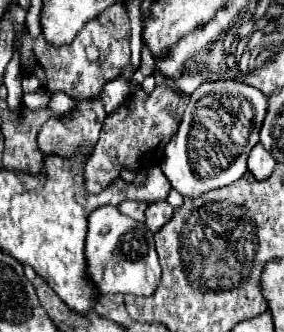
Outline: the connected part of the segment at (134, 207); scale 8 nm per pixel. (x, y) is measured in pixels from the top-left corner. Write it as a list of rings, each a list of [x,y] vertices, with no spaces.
[[[122,201],[120,205],[118,205],[118,209],[124,213],[124,215],[128,215],[128,217],[132,217],[132,219],[138,219],[140,223],[144,223],[146,221],[146,209],[148,209],[148,203],[138,203],[138,201]]]

